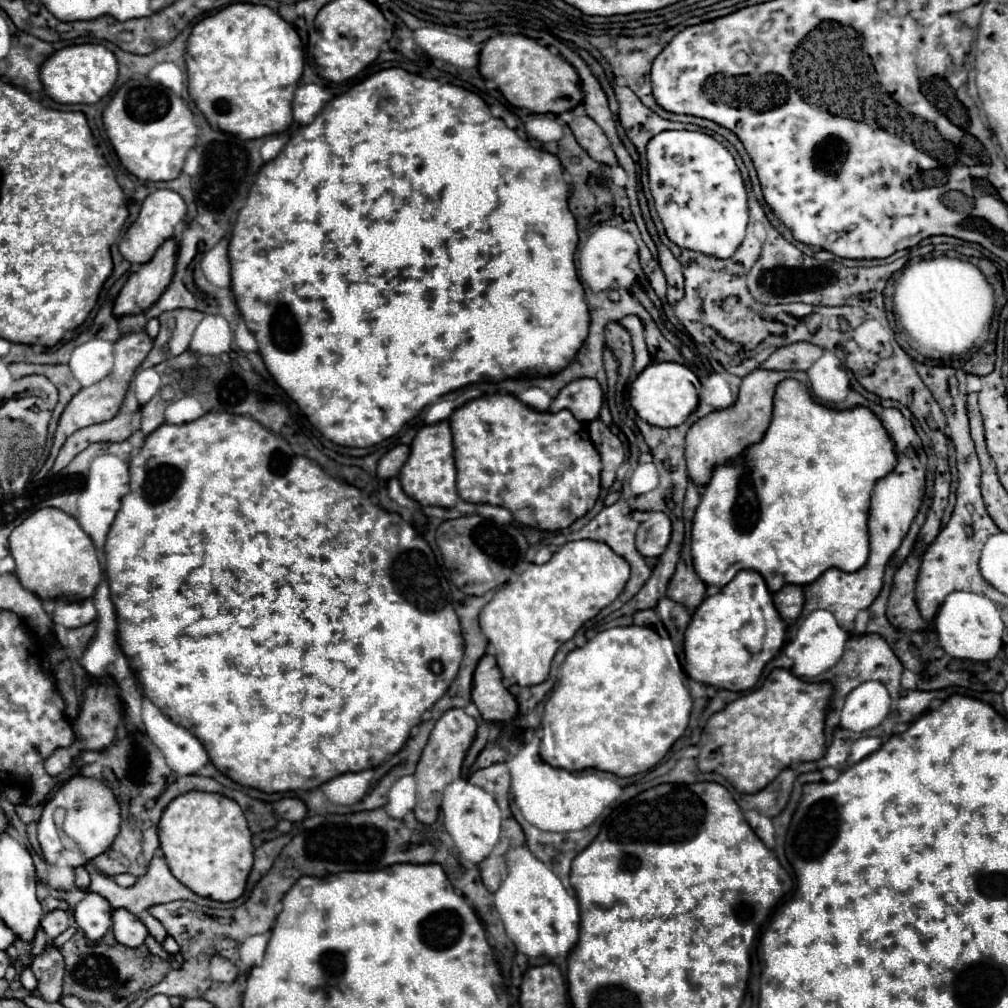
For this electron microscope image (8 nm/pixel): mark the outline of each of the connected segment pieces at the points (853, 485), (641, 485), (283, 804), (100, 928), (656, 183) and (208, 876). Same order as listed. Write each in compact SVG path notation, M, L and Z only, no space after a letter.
M786 379L778 385L778 391L774 395L774 419L762 439L762 443L748 447L740 459L736 459L730 465L718 465L714 469L714 475L710 483L706 485L706 491L702 493L702 501L696 509L694 515L694 525L692 525L692 559L694 559L694 569L698 571L698 577L706 585L716 585L724 587L728 585L734 575L742 569L754 569L760 575L764 575L764 581L772 593L782 589L786 583L794 585L808 585L814 579L818 579L826 569L838 567L842 571L858 571L866 559L868 559L868 531L866 531L866 519L868 519L868 505L870 505L870 493L872 487L882 475L890 473L894 469L894 445L890 443L890 437L886 435L886 429L882 423L878 423L878 417L866 409L866 407L856 407L850 411L834 411L828 409L820 403L816 403L810 393L804 389L802 383L794 379Z
M640 463L634 471L634 475L630 477L630 489L632 493L648 493L652 489L656 489L660 481L660 473L656 469L654 463Z
M284 797L278 803L274 803L274 817L288 819L292 823L300 823L306 817L306 805L300 799Z
M86 893L74 909L74 921L88 939L100 939L112 925L112 905L98 893Z
M662 131L648 143L650 191L666 235L682 249L728 259L744 239L748 199L732 153L698 131Z
M188 791L174 799L158 823L160 849L172 875L190 891L212 901L230 903L242 897L252 871L252 835L240 805L222 795Z

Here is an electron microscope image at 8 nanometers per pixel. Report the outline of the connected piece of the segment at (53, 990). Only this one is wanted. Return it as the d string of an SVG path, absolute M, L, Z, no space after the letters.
M50 941L44 951L32 959L32 973L38 977L38 993L48 1003L58 1003L62 999L62 979L64 979L64 957L58 947Z

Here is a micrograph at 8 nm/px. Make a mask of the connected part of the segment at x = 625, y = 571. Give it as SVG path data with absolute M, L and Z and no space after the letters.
M570 541L560 547L558 553L544 565L530 565L514 583L506 583L496 591L492 601L480 613L480 629L488 639L488 653L492 653L502 669L502 675L520 687L544 683L550 673L550 663L554 653L562 643L574 637L574 633L592 617L596 617L604 607L608 607L624 589L630 577L630 565L618 553L614 553L606 543L600 541Z

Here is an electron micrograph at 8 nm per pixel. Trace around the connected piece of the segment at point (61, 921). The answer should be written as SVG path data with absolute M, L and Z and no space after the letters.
M56 909L42 919L42 927L50 939L56 939L60 933L64 933L68 925L70 925L70 917L62 909Z

